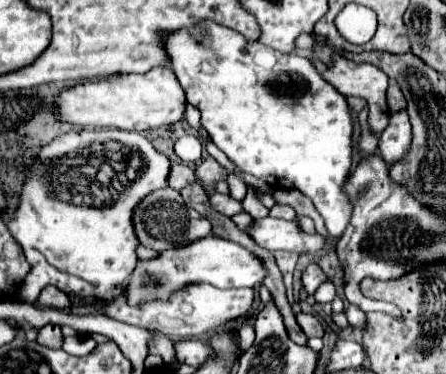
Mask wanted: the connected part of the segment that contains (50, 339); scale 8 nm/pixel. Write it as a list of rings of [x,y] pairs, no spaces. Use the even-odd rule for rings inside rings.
[[[46,324],[44,328],[38,330],[38,338],[36,338],[36,342],[42,344],[42,346],[46,346],[46,348],[60,348],[62,342],[64,342],[64,336],[62,336],[60,326]]]

